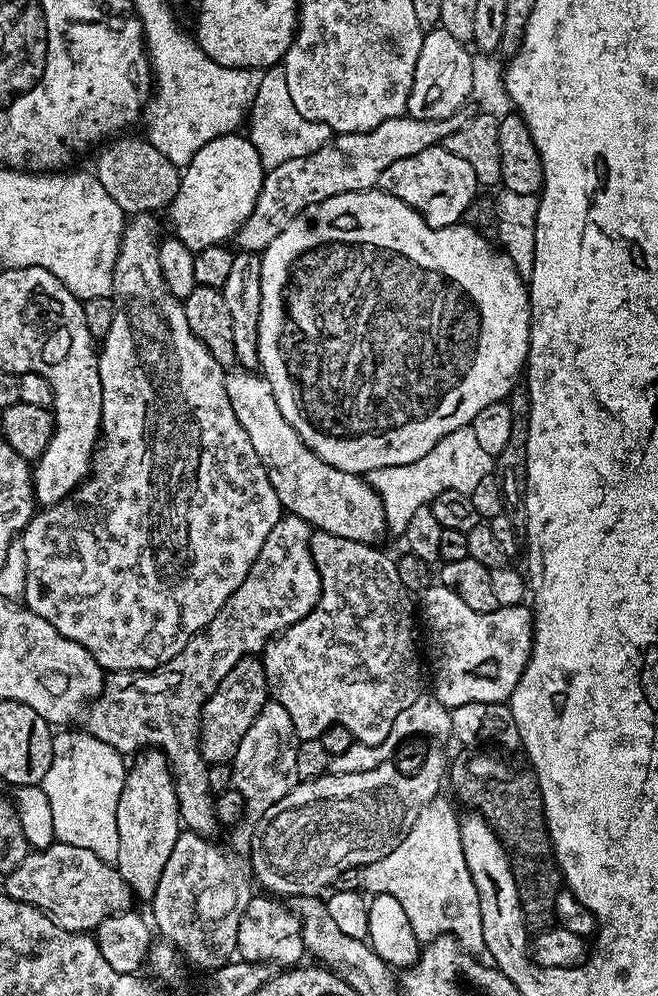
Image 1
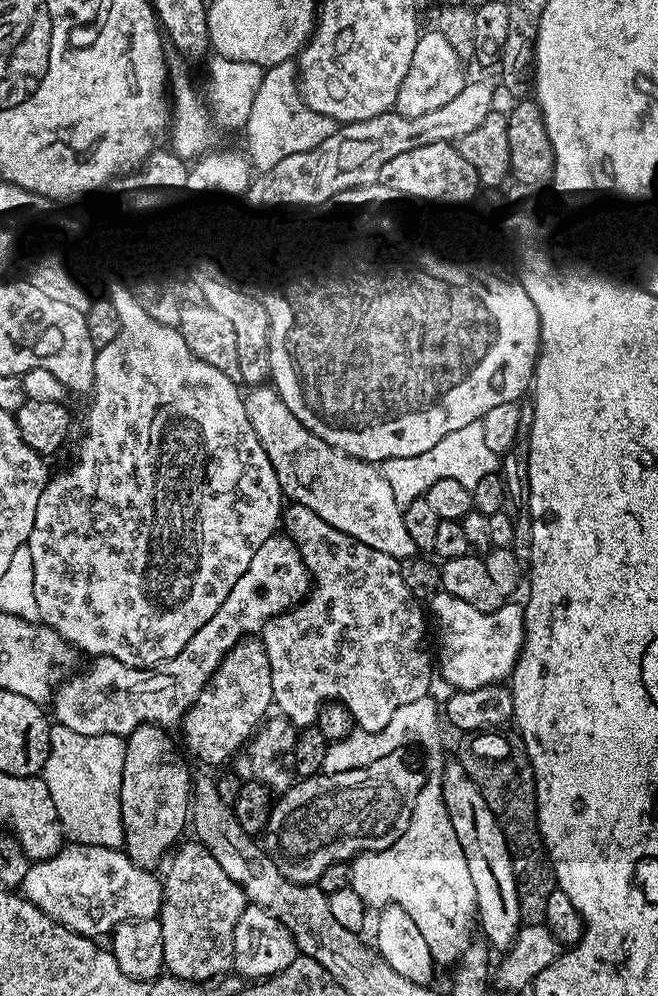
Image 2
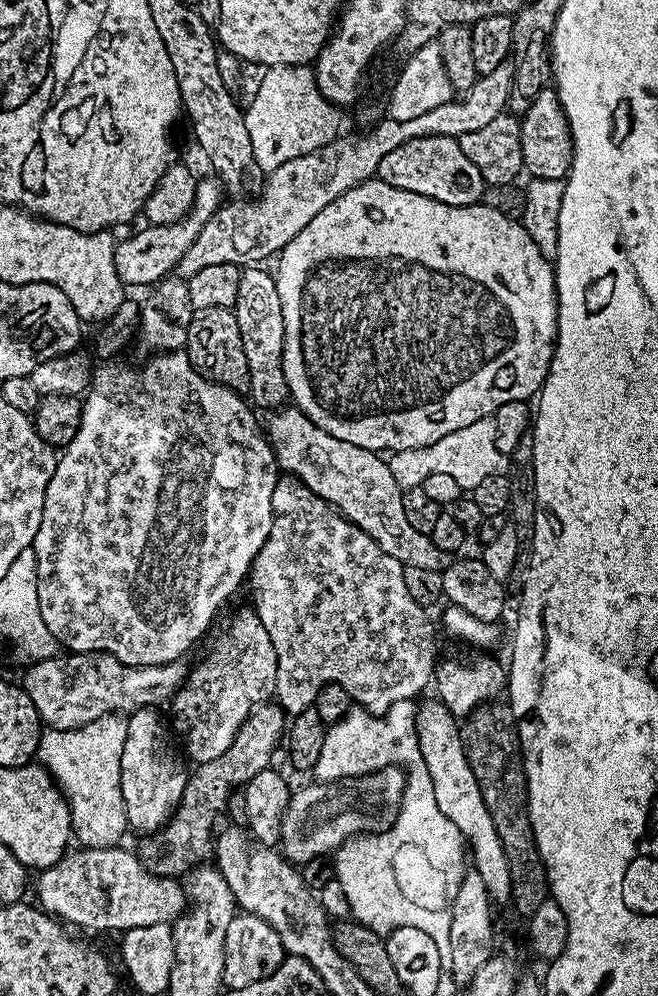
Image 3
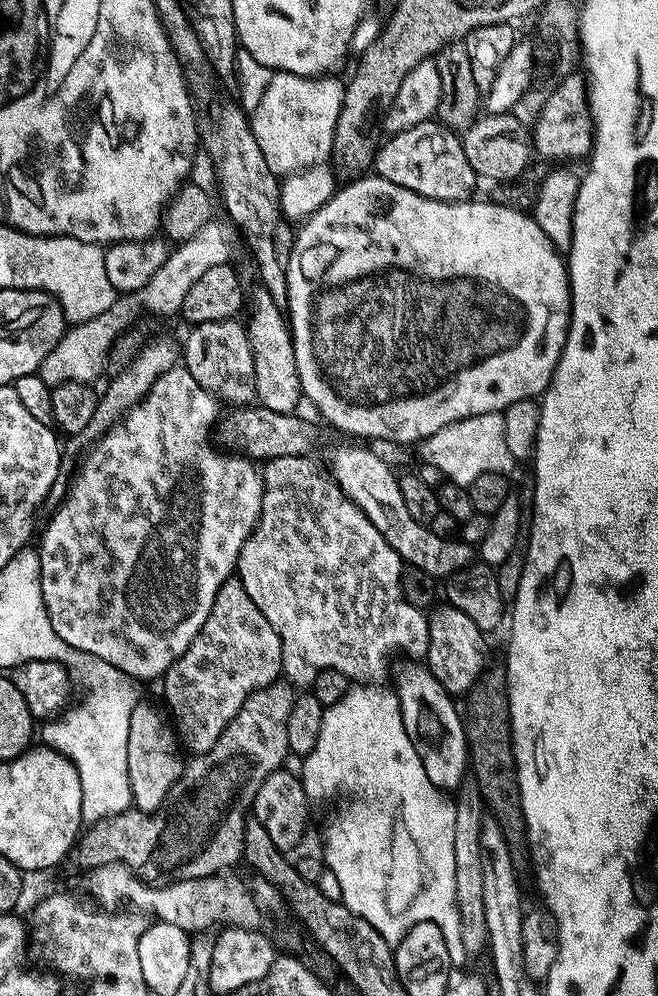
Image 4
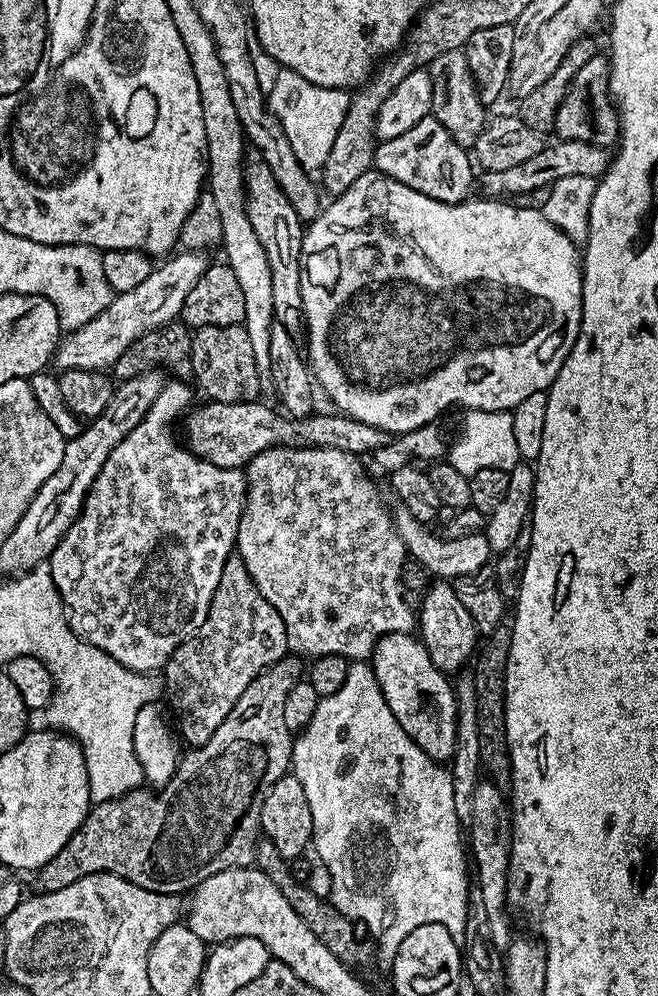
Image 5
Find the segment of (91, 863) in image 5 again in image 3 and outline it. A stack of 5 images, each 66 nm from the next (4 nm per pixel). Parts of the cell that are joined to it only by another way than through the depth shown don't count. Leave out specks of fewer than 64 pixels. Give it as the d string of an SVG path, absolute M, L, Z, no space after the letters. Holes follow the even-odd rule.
M279 703L259 704L257 708L252 709L248 721L238 730L234 742L230 742L230 750L226 750L222 758L195 765L194 771L188 777L188 785L180 803L168 823L159 832L141 839L144 841L141 842L140 848L138 847L138 855L145 870L153 872L156 876L180 878L193 868L211 861L214 856L212 823L215 822L216 816L225 815L232 792L243 789L248 780L273 763L272 751L279 740L281 743L285 732L286 713Z

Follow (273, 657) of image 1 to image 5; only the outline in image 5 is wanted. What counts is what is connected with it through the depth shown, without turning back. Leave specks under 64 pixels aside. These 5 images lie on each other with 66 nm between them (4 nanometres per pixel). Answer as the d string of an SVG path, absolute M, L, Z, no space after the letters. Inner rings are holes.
M274 447L262 450L246 467L248 495L244 498L244 513L238 526L235 551L244 561L250 578L254 578L254 586L258 586L262 598L266 598L266 602L278 610L286 626L288 652L301 658L344 656L349 662L364 662L371 657L381 638L389 636L391 632L412 632L418 624L414 609L403 601L404 590L400 585L400 575L406 561L404 543L396 532L393 517L384 509L375 486L360 473L359 462L361 461L355 455L340 449Z

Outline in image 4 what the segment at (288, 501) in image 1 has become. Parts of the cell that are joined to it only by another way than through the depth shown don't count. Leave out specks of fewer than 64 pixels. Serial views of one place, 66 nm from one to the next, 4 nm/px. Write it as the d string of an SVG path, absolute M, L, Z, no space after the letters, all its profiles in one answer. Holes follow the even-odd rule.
M344 442L344 443L348 443L348 444L344 444L341 446L341 448L336 448L332 452L332 472L330 471L331 479L335 480L337 486L339 486L340 489L342 489L342 491L345 494L347 494L347 496L350 497L357 504L357 506L360 507L360 509L362 510L362 514L366 514L366 518L370 518L370 522L374 522L374 526L378 530L378 534L382 534L382 538L386 538L386 542L389 544L390 547L392 547L392 549L395 550L395 552L397 552L397 554L400 556L401 561L403 561L405 565L412 565L414 567L418 567L419 570L424 570L427 574L430 574L435 578L447 578L449 576L454 575L455 572L465 571L465 569L467 569L469 565L471 565L468 563L471 562L472 556L474 560L473 545L468 544L461 538L448 539L446 537L439 537L431 532L429 525L419 524L418 522L414 522L414 518L410 518L410 510L406 510L406 502L402 502L402 490L400 489L400 482L397 473L395 474L392 473L392 470L394 470L393 465L389 463L388 460L387 462L384 461L383 458L380 457L378 453L371 452L371 450L368 449L371 447L360 446L364 448L358 448L356 445L354 445L357 443L354 442Z

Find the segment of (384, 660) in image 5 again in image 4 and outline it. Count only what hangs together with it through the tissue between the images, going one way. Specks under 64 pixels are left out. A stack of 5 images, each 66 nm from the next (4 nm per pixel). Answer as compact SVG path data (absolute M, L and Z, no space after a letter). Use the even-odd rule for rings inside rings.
M420 662L409 664L412 665L397 678L394 685L400 703L402 726L406 726L406 734L414 750L418 750L422 766L426 766L426 778L430 778L430 782L441 790L459 789L465 783L470 768L461 709L428 667Z

